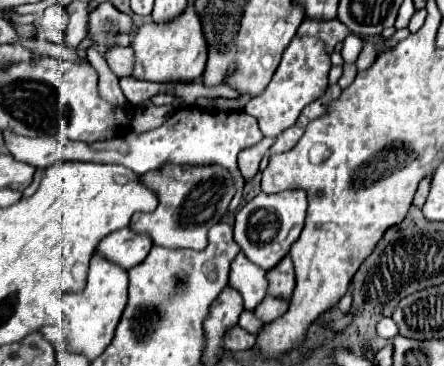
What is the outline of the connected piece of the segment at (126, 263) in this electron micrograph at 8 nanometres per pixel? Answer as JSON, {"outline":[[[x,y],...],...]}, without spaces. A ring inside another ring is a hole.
{"outline":[[[121,228],[105,236],[97,246],[97,250],[107,260],[129,270],[147,258],[151,246],[153,246],[153,240],[149,234],[137,234],[131,228]]]}

